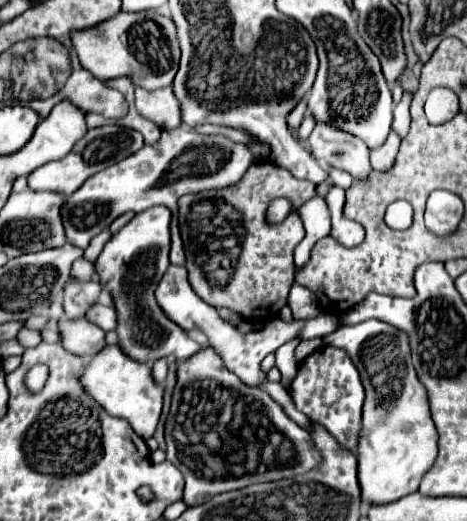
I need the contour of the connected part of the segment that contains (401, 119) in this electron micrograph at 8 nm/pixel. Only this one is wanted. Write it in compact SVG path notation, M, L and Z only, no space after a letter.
M404 91L402 101L400 101L400 103L396 105L396 109L394 109L394 123L392 123L392 129L394 129L400 137L404 137L410 128L410 113L408 113L410 101L412 101L412 93L410 93L410 91Z

